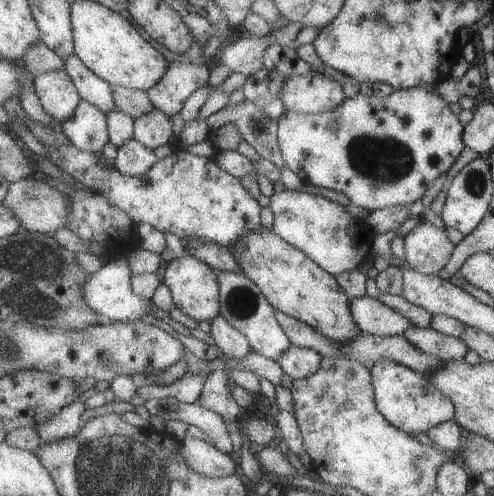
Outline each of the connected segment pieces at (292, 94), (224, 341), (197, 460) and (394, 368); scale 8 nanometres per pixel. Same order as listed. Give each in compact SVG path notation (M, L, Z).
M291 74L277 89L288 110L303 114L335 110L346 99L341 84L326 76Z
M219 314L209 324L215 345L224 356L242 359L253 350L249 338L223 315Z
M186 435L181 450L186 463L199 474L215 478L241 474L236 456L221 452L208 441Z
M383 359L372 370L372 380L376 392L376 403L379 412L397 428L403 429L411 436L428 433L431 428L445 421L455 419L454 400L439 392L427 375L416 373L411 368Z

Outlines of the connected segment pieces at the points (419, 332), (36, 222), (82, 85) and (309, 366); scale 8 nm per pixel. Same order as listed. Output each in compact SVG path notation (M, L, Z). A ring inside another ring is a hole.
M413 325L403 336L423 352L438 356L441 360L463 360L469 354L469 345L460 338L437 332L433 327L421 328Z
M32 176L29 179L18 180L11 183L9 194L3 200L5 206L15 211L21 226L28 231L53 234L59 228L65 228L71 216L71 201L61 190L45 184L42 180L35 180Z
M76 52L63 60L65 60L65 70L71 75L82 98L99 106L107 115L118 108L115 104L112 84L97 76Z
M291 344L287 352L278 356L277 362L293 380L305 380L321 368L323 359L324 356L316 348Z

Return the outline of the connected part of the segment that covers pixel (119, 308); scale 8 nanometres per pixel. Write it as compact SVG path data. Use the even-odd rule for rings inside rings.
M117 256L113 262L106 263L99 272L90 274L91 278L83 284L83 298L87 304L99 314L112 321L139 320L149 312L149 306L154 306L147 302L145 298L137 296L133 292L133 273L130 266L129 258Z

